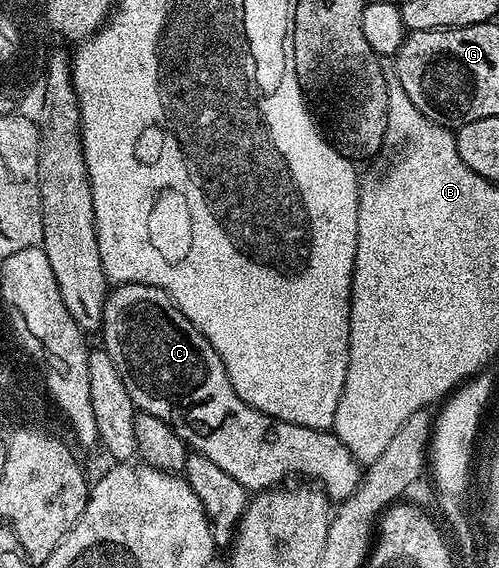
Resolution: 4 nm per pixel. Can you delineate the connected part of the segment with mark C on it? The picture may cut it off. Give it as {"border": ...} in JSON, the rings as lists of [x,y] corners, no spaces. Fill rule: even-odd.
{"border":[[[137,283],[119,284],[119,286],[109,294],[108,302],[104,305],[104,318],[102,320],[102,336],[103,335],[103,350],[107,351],[109,357],[111,357],[117,367],[119,367],[120,374],[131,380],[133,384],[136,382],[137,385],[140,386],[141,393],[148,398],[142,401],[139,400],[139,410],[143,412],[143,414],[160,418],[166,425],[172,427],[193,452],[210,457],[210,461],[214,461],[214,465],[218,465],[218,467],[226,473],[230,473],[230,477],[234,477],[234,481],[238,481],[248,492],[259,493],[269,489],[279,488],[285,481],[291,480],[288,479],[291,475],[305,475],[305,477],[308,478],[305,480],[315,481],[322,488],[324,494],[328,496],[329,500],[332,501],[348,499],[360,487],[362,482],[362,464],[360,460],[352,455],[346,445],[342,445],[342,441],[331,430],[318,427],[303,427],[301,423],[295,421],[275,419],[271,413],[258,411],[253,404],[242,401],[242,397],[236,392],[234,385],[230,381],[228,370],[224,364],[224,358],[216,352],[214,345],[210,345],[210,341],[186,317],[186,313],[182,313],[180,306],[162,289],[151,287],[150,285],[138,285]]]}

